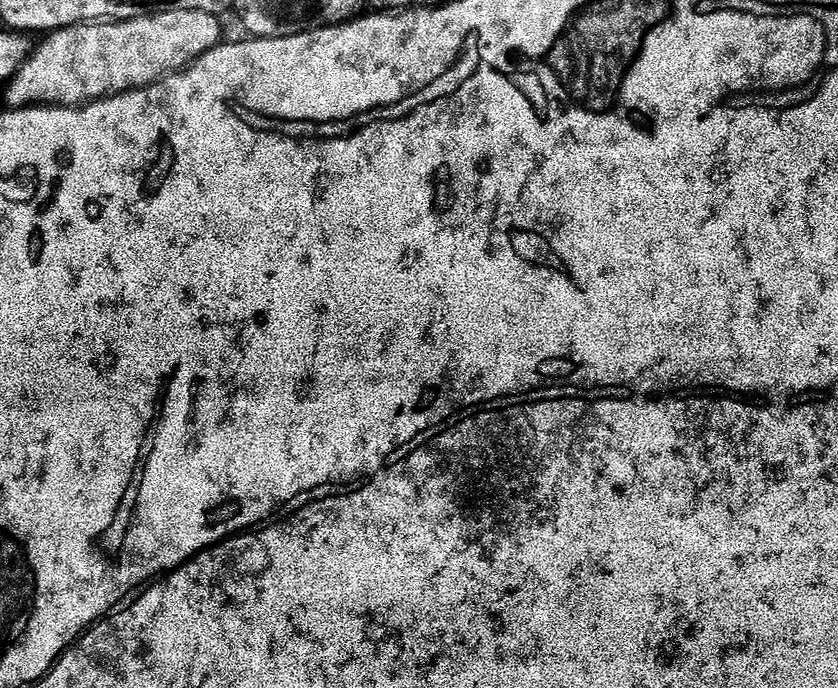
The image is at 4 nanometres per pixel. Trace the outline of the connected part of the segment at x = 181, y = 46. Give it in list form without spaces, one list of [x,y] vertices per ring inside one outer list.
[[[170,10],[169,12],[155,12],[153,16],[139,16],[133,20],[113,20],[111,22],[93,22],[91,24],[75,24],[72,28],[59,28],[57,32],[45,35],[42,44],[37,43],[28,61],[14,73],[12,79],[3,85],[4,100],[9,109],[14,108],[34,108],[37,106],[59,106],[61,108],[78,108],[85,104],[92,103],[93,100],[104,100],[107,96],[121,96],[124,92],[132,92],[136,88],[149,88],[151,84],[156,84],[164,77],[172,75],[174,72],[182,72],[189,64],[196,61],[199,56],[214,50],[222,43],[220,36],[219,15],[202,10]]]

